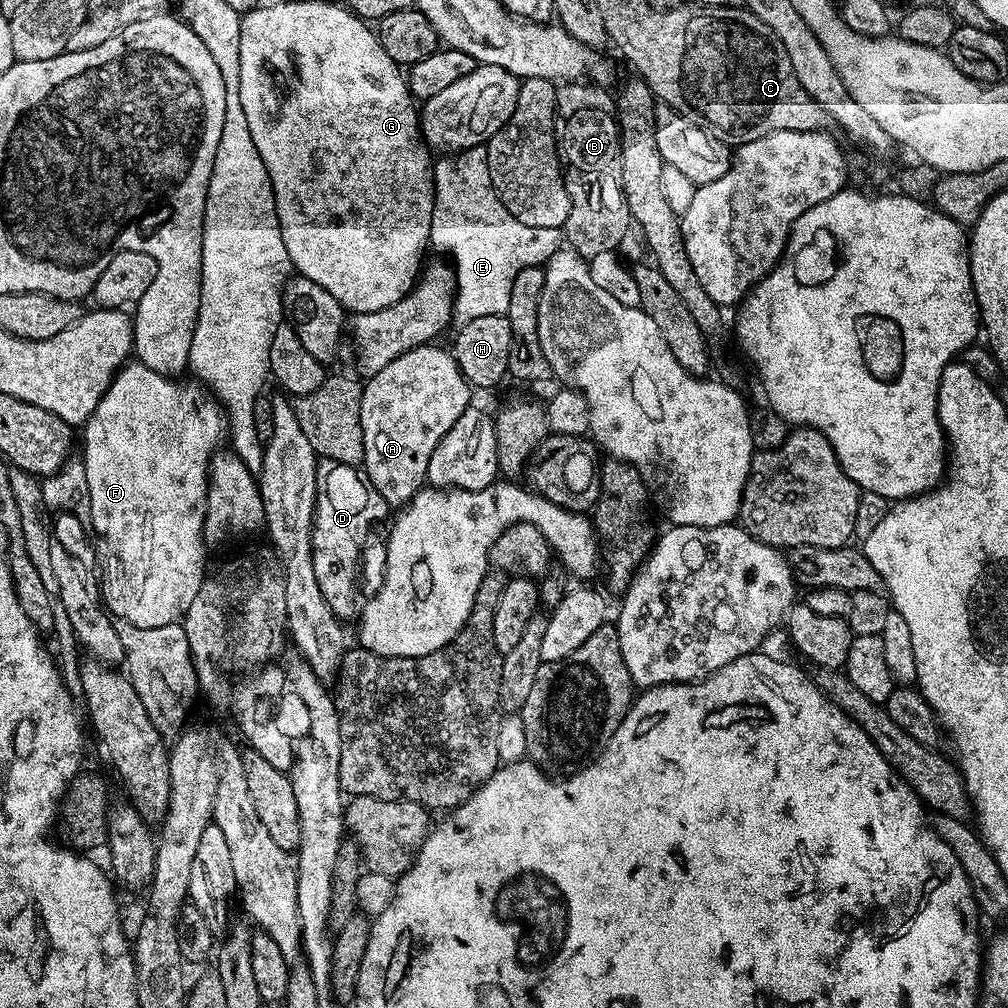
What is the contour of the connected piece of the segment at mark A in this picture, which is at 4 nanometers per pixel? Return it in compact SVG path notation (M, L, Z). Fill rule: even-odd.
M435 343L423 344L404 352L394 362L382 366L378 374L367 377L362 388L362 438L364 439L363 471L371 491L389 506L403 506L413 500L425 487L430 466L430 454L442 442L442 438L458 422L458 418L470 406L468 400L473 389L464 379L456 357L447 347L436 348Z

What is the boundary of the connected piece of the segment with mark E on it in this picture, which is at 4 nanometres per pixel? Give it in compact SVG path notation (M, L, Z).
M485 145L478 147L470 147L464 152L459 153L455 158L448 156L441 157L440 160L433 165L433 192L434 198L434 210L431 211L431 234L429 236L429 243L431 247L435 247L438 251L444 254L450 254L452 257L452 265L456 270L456 300L453 308L453 315L457 323L464 323L466 321L472 321L474 318L485 317L486 314L494 314L495 316L505 315L510 304L510 289L514 284L514 278L526 268L539 267L545 265L549 258L554 253L561 251L563 244L565 243L563 229L558 227L530 227L520 222L518 218L510 214L506 210L506 206L502 204L502 200L498 198L497 192L494 190L493 179L490 178L489 164L488 164L488 149Z

